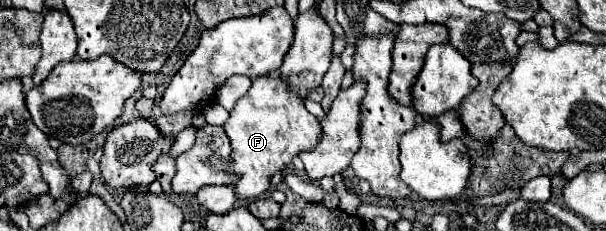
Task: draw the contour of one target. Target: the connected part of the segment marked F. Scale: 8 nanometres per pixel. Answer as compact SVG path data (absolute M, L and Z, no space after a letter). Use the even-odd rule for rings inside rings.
M263 75L253 81L249 93L235 103L223 129L233 149L233 167L229 171L241 177L235 183L237 199L261 197L269 189L273 173L289 165L301 151L313 149L321 139L321 123L307 111L305 99L289 91L289 83L273 75Z

